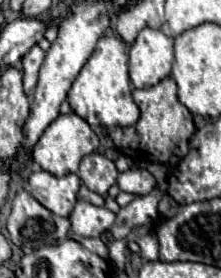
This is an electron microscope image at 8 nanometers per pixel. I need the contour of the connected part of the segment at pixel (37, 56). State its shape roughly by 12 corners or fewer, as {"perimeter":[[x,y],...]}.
{"perimeter":[[33,47],[23,57],[23,89],[37,85],[45,53]]}

